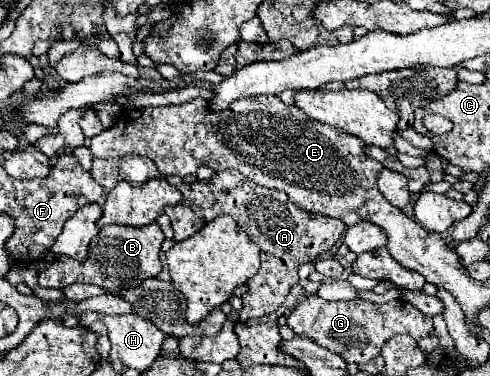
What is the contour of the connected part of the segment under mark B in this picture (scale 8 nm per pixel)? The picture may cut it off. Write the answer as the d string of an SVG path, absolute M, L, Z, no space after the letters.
M150 223L144 227L122 227L122 225L102 227L100 233L90 243L86 261L56 257L56 261L38 275L38 285L64 289L84 281L84 283L100 285L110 293L122 293L130 287L138 287L142 281L156 277L162 271L162 261L160 261L162 241L164 241L164 233L158 223Z

